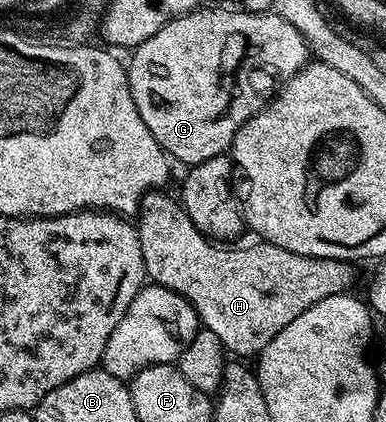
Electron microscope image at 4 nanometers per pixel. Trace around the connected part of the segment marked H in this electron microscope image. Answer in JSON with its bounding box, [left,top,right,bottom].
[135,191,354,359]

